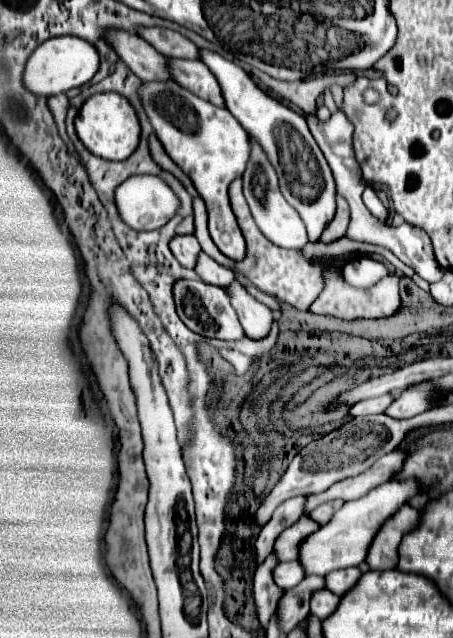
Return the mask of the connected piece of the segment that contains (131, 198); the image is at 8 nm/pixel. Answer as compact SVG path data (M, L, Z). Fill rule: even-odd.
M130 176L128 180L124 180L122 186L116 188L114 198L116 198L116 208L120 218L132 230L162 228L176 214L176 208L178 208L178 198L170 190L170 186L158 176Z

